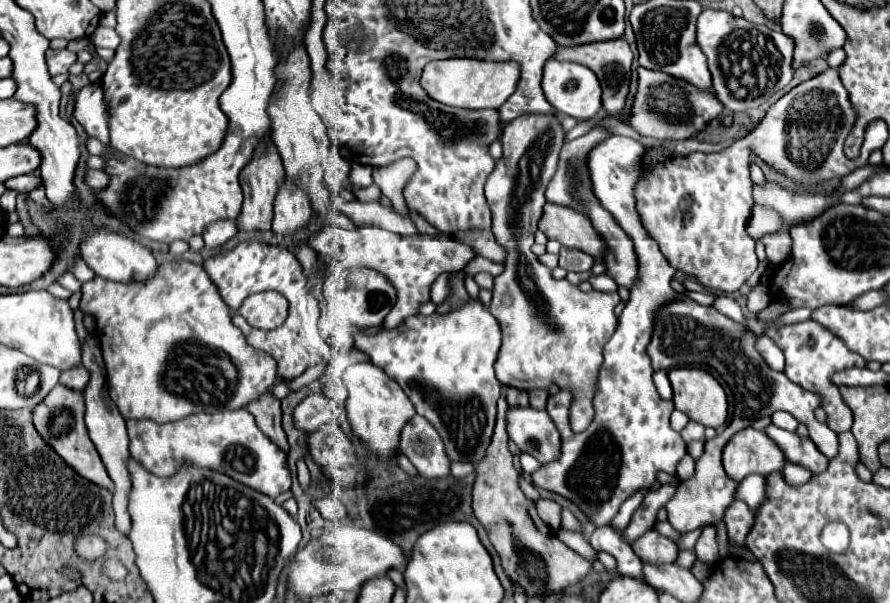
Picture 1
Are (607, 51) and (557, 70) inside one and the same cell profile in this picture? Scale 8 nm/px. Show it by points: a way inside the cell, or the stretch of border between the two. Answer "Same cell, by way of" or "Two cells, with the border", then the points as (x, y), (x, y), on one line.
Two cells, with the border (554, 57), (558, 60), (583, 64), (596, 73), (602, 89), (602, 114)

